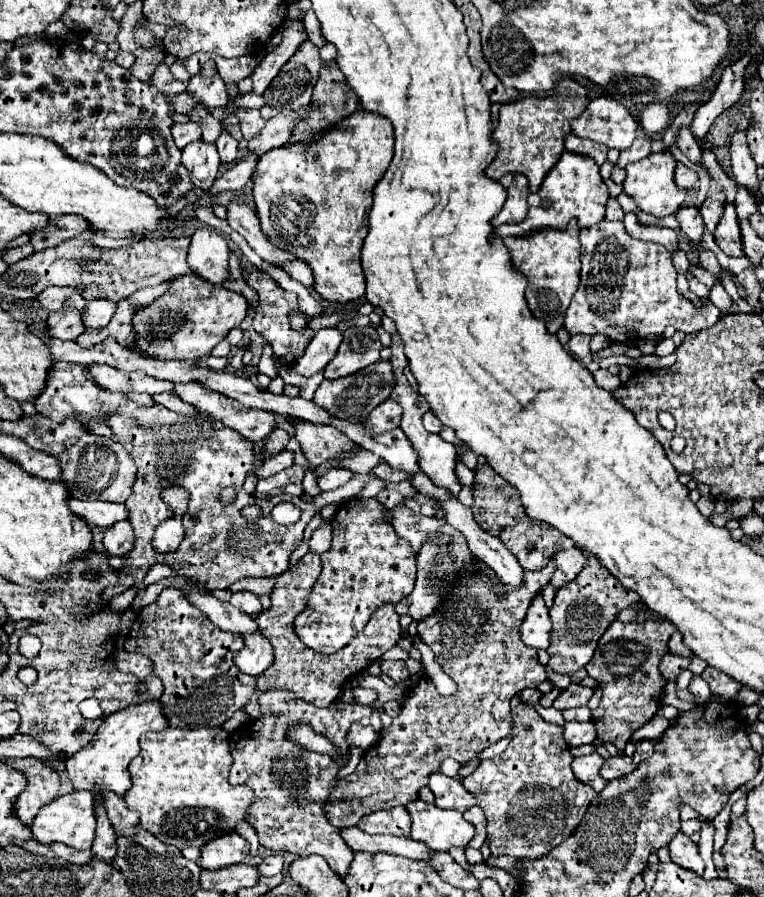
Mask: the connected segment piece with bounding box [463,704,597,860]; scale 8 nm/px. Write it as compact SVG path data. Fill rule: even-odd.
M519 704L513 708L513 730L511 730L511 742L505 748L503 754L481 760L477 770L463 778L463 786L475 796L477 804L483 808L487 816L487 838L491 842L491 854L501 856L509 854L513 858L541 858L549 854L559 842L569 838L577 824L581 822L589 802L595 798L595 790L591 786L585 786L581 780L573 776L571 770L573 754L569 744L563 736L563 726L545 722L533 706Z

